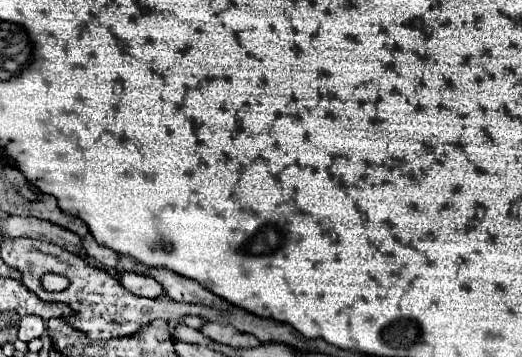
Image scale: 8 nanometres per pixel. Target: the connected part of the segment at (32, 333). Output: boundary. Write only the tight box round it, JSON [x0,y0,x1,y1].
[19,315,45,341]

